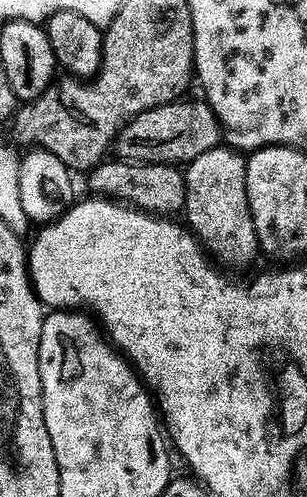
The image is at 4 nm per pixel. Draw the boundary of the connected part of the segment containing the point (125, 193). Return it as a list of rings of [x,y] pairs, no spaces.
[[[106,159],[100,165],[94,165],[88,171],[89,185],[94,194],[108,195],[122,203],[128,203],[134,209],[144,209],[146,213],[154,215],[177,215],[185,208],[185,174],[176,164],[155,162],[148,164],[144,161],[125,161],[120,159]]]

